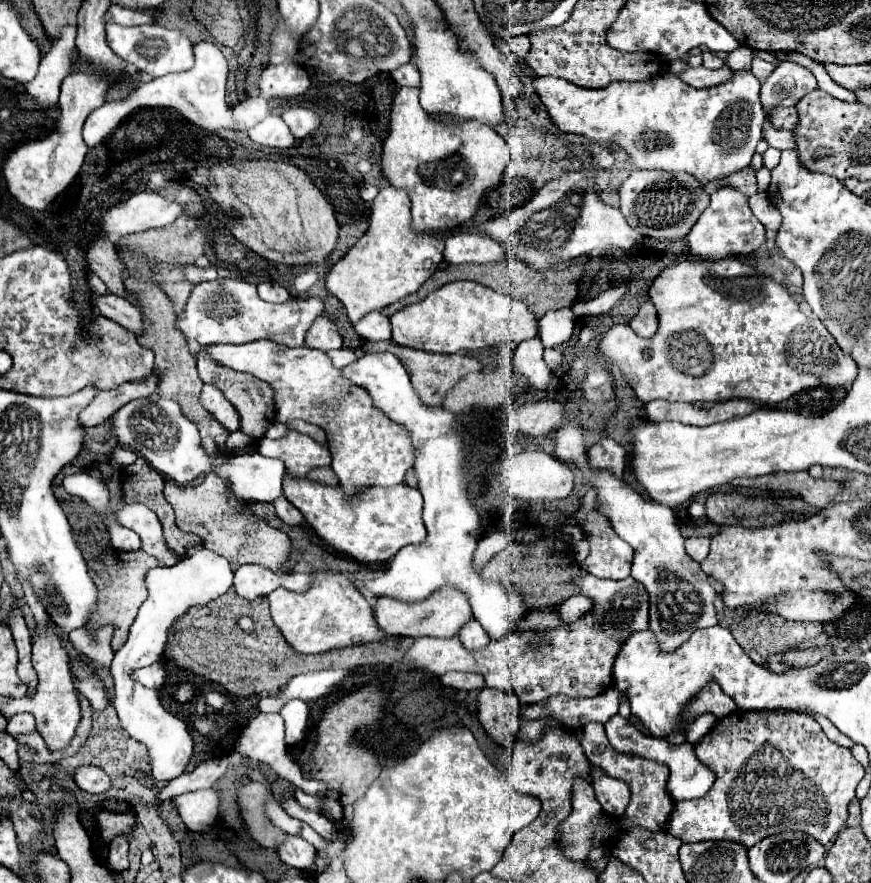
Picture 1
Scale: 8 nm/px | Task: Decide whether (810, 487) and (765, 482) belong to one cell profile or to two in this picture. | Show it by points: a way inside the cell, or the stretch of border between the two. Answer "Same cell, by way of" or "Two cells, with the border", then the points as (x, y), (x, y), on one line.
Same cell, by way of (787, 483)

